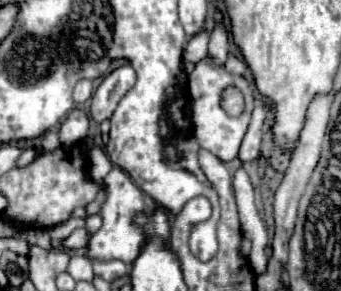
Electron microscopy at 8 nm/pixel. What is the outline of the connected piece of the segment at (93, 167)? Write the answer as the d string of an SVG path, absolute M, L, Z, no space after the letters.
M93 148L91 150L91 156L89 156L89 164L87 164L87 170L91 174L91 178L95 178L95 182L102 186L105 186L104 178L107 176L107 172L113 168L113 164L109 162L109 158L105 156L105 152L101 148Z

